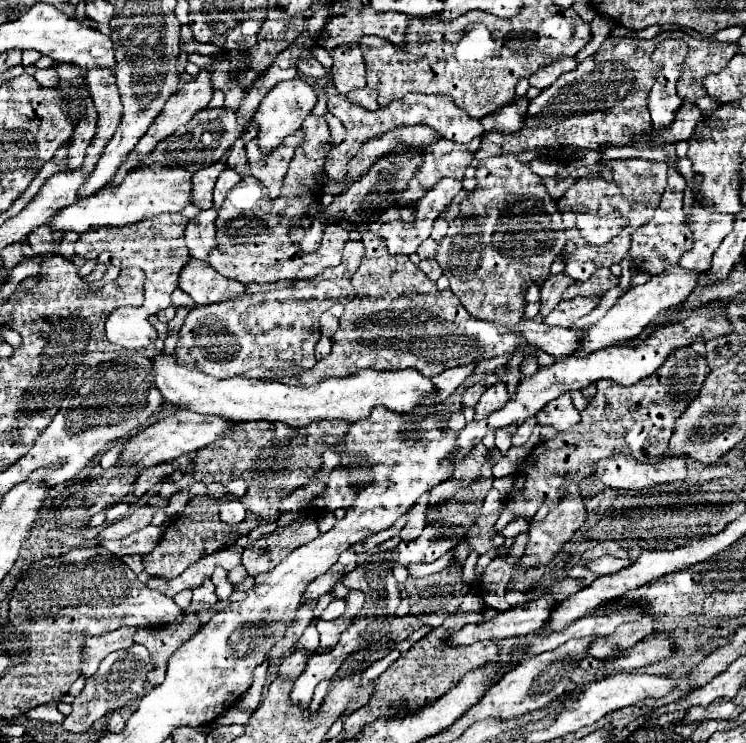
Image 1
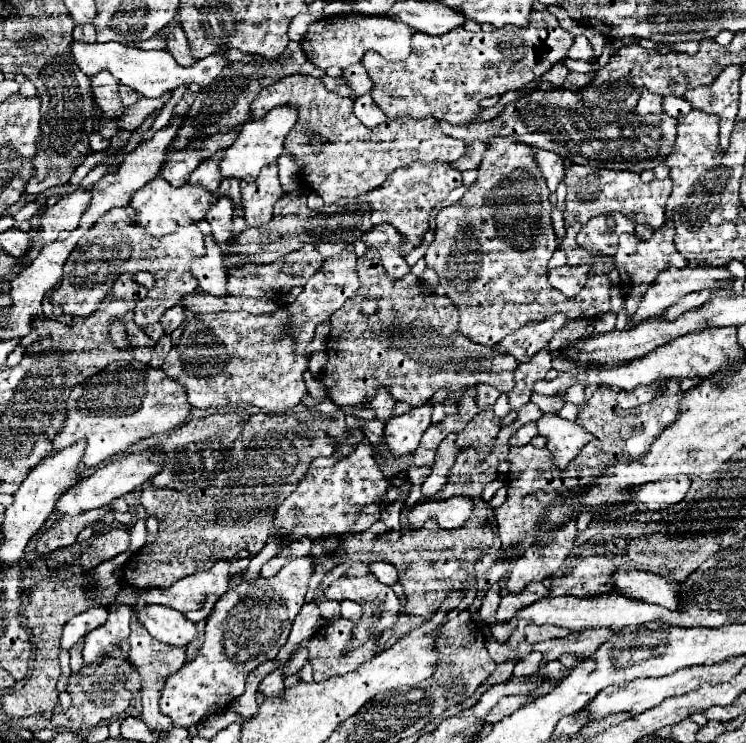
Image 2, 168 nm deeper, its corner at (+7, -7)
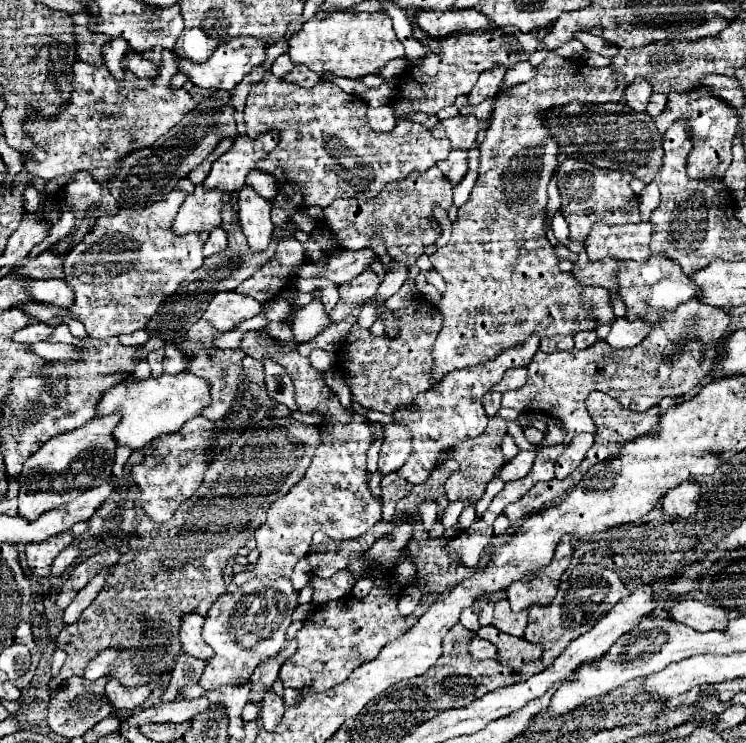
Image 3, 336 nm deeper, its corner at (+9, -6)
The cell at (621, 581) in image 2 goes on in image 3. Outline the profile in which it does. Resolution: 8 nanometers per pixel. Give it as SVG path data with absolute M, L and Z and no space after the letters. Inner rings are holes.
M664 600L664 606L674 620L684 622L698 632L726 630L728 626L728 614L724 608L708 606L696 600Z

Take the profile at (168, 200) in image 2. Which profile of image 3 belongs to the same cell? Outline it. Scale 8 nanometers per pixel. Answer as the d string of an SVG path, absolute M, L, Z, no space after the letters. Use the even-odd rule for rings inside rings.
M196 186L194 194L188 194L182 202L172 230L176 234L190 234L190 232L210 232L222 226L222 192L218 190L204 190Z

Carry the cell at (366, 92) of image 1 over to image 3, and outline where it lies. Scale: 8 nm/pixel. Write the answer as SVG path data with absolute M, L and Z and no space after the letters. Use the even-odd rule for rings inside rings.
M386 104L380 108L368 108L368 122L376 132L390 132L396 126L398 118L394 116L392 106Z

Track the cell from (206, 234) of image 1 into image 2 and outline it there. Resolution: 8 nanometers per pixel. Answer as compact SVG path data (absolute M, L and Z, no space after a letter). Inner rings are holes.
M212 235L204 237L206 255L192 259L192 275L198 281L198 287L212 295L226 293L226 269L222 265L224 253Z

